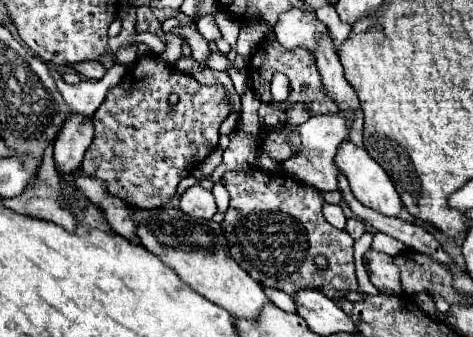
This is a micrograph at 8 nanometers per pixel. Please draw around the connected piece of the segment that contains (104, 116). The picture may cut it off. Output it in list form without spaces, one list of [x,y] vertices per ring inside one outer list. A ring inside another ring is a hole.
[[[156,54],[138,56],[96,110],[96,134],[82,168],[88,176],[102,178],[114,196],[132,200],[140,208],[162,208],[176,194],[178,182],[218,146],[218,128],[230,112],[230,98],[222,84],[204,86]],[[170,94],[178,94],[176,106],[168,104]]]

